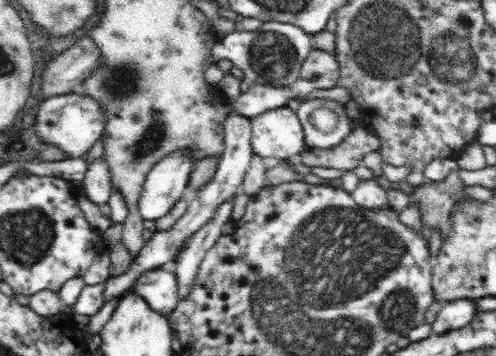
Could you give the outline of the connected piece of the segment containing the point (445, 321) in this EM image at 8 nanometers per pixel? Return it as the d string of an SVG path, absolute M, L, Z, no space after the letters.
M459 298L458 301L450 301L436 316L432 324L433 333L442 335L452 330L459 330L468 326L478 314L476 299Z

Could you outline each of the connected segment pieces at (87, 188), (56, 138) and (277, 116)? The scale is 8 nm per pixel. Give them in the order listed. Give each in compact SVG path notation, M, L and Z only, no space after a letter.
M100 156L87 164L82 182L86 196L96 204L106 204L113 193L112 179L109 176L109 164Z
M81 91L48 98L36 118L36 130L42 138L46 138L52 146L58 146L64 150L70 158L78 158L86 154L91 146L100 140L105 127L105 113L101 110L101 105L90 97L86 97Z
M291 106L267 110L250 122L251 145L259 157L283 160L304 148L302 126Z

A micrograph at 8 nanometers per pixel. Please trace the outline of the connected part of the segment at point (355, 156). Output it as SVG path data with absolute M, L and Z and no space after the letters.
M364 124L359 127L354 127L351 133L346 137L346 139L335 148L331 150L317 150L317 151L306 151L301 154L302 162L306 166L322 166L322 168L334 168L336 170L345 172L348 170L353 170L354 168L362 166L363 158L371 152L376 151L376 153L381 150L381 142L377 137L375 131Z

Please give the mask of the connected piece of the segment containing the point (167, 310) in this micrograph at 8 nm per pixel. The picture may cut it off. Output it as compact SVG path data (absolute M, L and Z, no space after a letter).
M160 268L140 274L124 294L130 290L143 298L152 311L164 316L169 317L178 307L177 276Z

